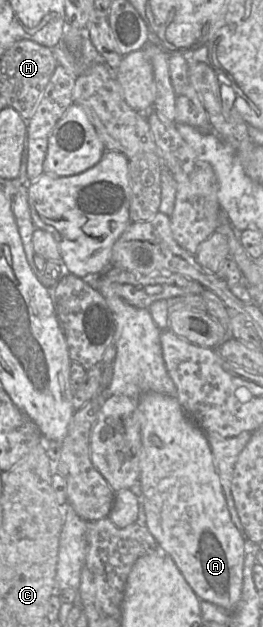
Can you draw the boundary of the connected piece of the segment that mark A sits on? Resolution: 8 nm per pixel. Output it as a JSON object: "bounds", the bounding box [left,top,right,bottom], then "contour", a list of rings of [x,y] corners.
{"bounds":[137,392,245,611],"contour":[[[146,392],[137,401],[137,408],[142,442],[139,481],[144,498],[146,527],[160,550],[172,558],[200,600],[231,611],[239,602],[242,592],[245,538],[231,520],[207,435],[186,415],[177,398]]]}

